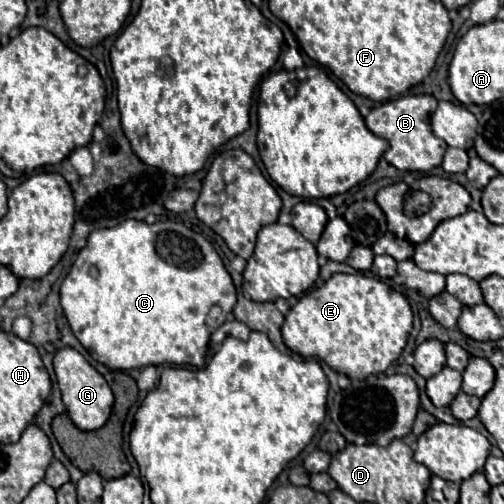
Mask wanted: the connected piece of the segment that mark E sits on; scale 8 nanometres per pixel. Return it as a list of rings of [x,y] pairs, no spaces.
[[[333,274],[323,286],[309,290],[299,298],[299,302],[287,312],[285,322],[281,326],[285,346],[305,358],[321,358],[335,372],[341,372],[349,378],[365,380],[371,374],[385,372],[401,354],[407,344],[407,336],[411,332],[413,312],[407,298],[385,282],[377,278],[369,278],[363,274]]]

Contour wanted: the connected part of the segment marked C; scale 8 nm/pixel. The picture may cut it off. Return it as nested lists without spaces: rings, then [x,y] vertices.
[[[125,220],[113,228],[93,230],[65,276],[59,294],[75,338],[95,362],[111,370],[145,368],[151,364],[201,368],[211,330],[217,330],[227,320],[237,302],[233,280],[215,248],[201,234],[171,220],[155,224]]]

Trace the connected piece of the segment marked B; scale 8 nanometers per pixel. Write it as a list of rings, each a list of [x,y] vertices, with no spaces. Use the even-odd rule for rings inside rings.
[[[407,94],[407,96],[399,96],[395,100],[375,106],[365,118],[365,124],[373,134],[389,140],[389,150],[383,154],[383,158],[389,164],[393,164],[397,170],[429,172],[431,168],[441,164],[447,144],[431,132],[429,118],[435,108],[437,108],[437,100],[431,94],[419,94],[419,96]]]

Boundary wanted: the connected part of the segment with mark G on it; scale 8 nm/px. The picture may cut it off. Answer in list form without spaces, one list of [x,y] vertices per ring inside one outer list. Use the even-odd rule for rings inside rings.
[[[61,348],[53,358],[53,368],[59,382],[63,404],[73,424],[81,430],[101,428],[107,422],[113,406],[113,392],[105,382],[105,378],[75,348]]]

